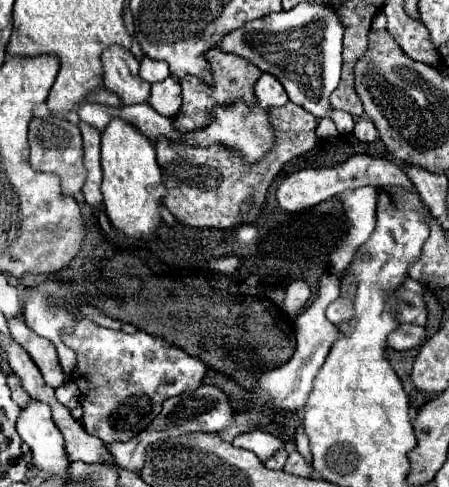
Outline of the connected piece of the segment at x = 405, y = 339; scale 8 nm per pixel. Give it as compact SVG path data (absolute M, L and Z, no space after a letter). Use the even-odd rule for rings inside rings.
M400 325L396 331L390 333L388 345L396 351L408 351L422 345L426 339L426 331L420 325Z

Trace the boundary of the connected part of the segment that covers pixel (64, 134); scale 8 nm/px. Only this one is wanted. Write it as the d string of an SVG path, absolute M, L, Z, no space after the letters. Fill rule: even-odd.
M44 117L44 119L32 119L30 121L30 165L36 171L56 173L62 179L62 191L68 195L78 195L84 181L86 181L86 169L84 169L84 151L82 151L82 135L76 125L72 125L66 119L58 117Z

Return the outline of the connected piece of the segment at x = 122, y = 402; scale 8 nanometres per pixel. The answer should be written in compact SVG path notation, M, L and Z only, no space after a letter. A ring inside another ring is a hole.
M82 319L72 337L64 337L64 341L76 349L78 355L72 381L80 389L80 405L84 409L80 423L104 443L128 441L144 431L158 417L168 397L194 391L206 373L206 365L200 363L200 359L190 357L180 347L168 345L164 339L148 335L146 331L128 335Z

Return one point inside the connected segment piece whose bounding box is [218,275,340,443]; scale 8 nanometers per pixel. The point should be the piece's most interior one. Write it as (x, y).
(285, 389)

